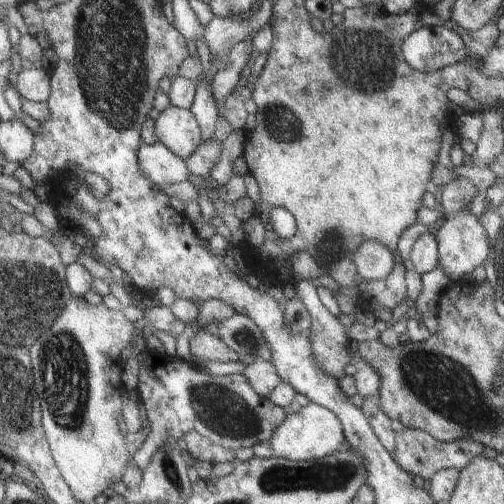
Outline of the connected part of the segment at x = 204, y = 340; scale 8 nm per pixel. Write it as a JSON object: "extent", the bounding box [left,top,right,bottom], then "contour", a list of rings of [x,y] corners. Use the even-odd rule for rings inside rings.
{"extent":[191,328,241,362],"contour":[[[201,328],[198,336],[191,341],[191,349],[191,354],[198,356],[202,362],[238,362],[241,357],[241,354],[230,348],[218,334]]]}

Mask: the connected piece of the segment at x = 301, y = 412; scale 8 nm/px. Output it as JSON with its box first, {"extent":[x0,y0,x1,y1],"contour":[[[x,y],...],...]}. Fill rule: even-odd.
{"extent":[269,403,347,460],"contour":[[[310,403],[305,407],[296,407],[288,416],[288,420],[276,430],[276,434],[269,440],[274,448],[275,456],[284,456],[292,460],[321,459],[340,452],[347,438],[347,430],[336,412],[318,403]]]}

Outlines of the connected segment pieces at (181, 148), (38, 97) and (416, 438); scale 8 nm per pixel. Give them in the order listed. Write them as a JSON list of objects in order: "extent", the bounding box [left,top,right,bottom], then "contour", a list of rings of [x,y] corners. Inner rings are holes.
[{"extent":[156,106,203,159],"contour":[[[169,106],[157,119],[156,132],[160,141],[185,159],[203,146],[203,126],[190,108]]]},{"extent":[17,69,52,102],"contour":[[[22,69],[18,78],[17,90],[22,99],[42,102],[52,96],[52,76],[46,69]]]},{"extent":[394,428,487,480],"contour":[[[405,428],[402,432],[398,433],[398,442],[396,446],[396,454],[394,454],[396,462],[402,465],[402,468],[408,474],[415,474],[421,476],[424,480],[432,480],[434,476],[438,476],[440,472],[448,468],[466,468],[469,461],[477,457],[487,447],[484,444],[474,442],[472,438],[464,440],[456,440],[456,442],[444,442],[438,440],[432,434],[420,428]]]}]

